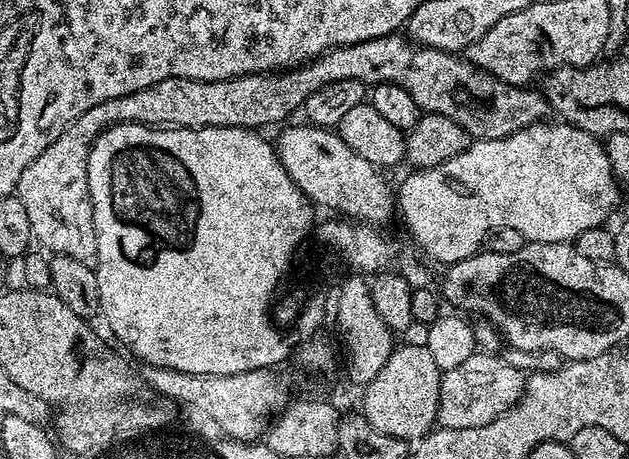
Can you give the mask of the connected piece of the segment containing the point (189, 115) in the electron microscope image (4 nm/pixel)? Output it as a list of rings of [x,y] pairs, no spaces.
[[[395,33],[385,35],[384,37],[376,37],[368,41],[360,41],[353,43],[347,47],[333,47],[330,51],[325,51],[322,55],[317,55],[310,62],[302,64],[301,67],[292,67],[288,71],[279,71],[277,73],[267,73],[264,75],[241,75],[235,79],[221,79],[220,81],[200,81],[199,79],[165,79],[151,87],[140,89],[136,93],[128,93],[124,97],[112,97],[112,101],[100,101],[100,105],[92,105],[92,109],[88,109],[88,113],[80,113],[80,117],[76,117],[76,121],[72,121],[72,125],[68,125],[68,129],[64,129],[64,133],[60,137],[56,137],[56,141],[52,141],[52,145],[48,145],[48,149],[44,149],[44,153],[40,153],[40,157],[36,157],[36,161],[32,161],[32,165],[28,165],[28,169],[24,169],[24,173],[20,173],[20,181],[18,182],[17,196],[20,201],[24,201],[24,209],[28,212],[28,219],[32,221],[32,233],[35,240],[40,244],[43,243],[47,247],[47,252],[54,255],[67,255],[68,257],[76,257],[76,261],[84,261],[91,265],[97,264],[98,261],[98,238],[96,237],[96,221],[94,220],[94,210],[92,209],[92,201],[90,200],[90,190],[88,189],[88,153],[90,147],[94,143],[96,137],[100,137],[102,131],[106,131],[110,127],[114,127],[117,123],[144,123],[148,127],[156,127],[159,129],[173,129],[176,127],[248,127],[251,129],[266,129],[269,123],[278,123],[282,125],[287,122],[286,119],[294,110],[305,108],[308,97],[312,97],[312,93],[316,93],[316,89],[324,89],[324,85],[330,85],[332,81],[360,81],[367,85],[375,83],[395,83],[404,89],[404,93],[408,93],[408,97],[412,97],[412,101],[416,101],[416,105],[420,105],[423,113],[439,115],[440,117],[449,117],[450,120],[456,121],[456,125],[463,127],[471,140],[479,139],[503,139],[512,133],[516,133],[520,129],[530,127],[534,123],[541,123],[551,114],[550,102],[547,101],[545,95],[538,89],[525,89],[523,87],[512,87],[509,83],[501,83],[494,75],[489,75],[486,71],[482,71],[475,63],[463,57],[458,53],[448,51],[437,51],[431,47],[420,47],[417,43],[409,38],[403,37],[401,34]]]

